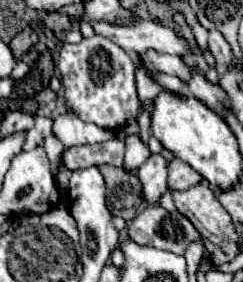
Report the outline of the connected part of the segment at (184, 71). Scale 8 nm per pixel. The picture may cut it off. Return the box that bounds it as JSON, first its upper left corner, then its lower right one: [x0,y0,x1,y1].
[145,50,191,84]

